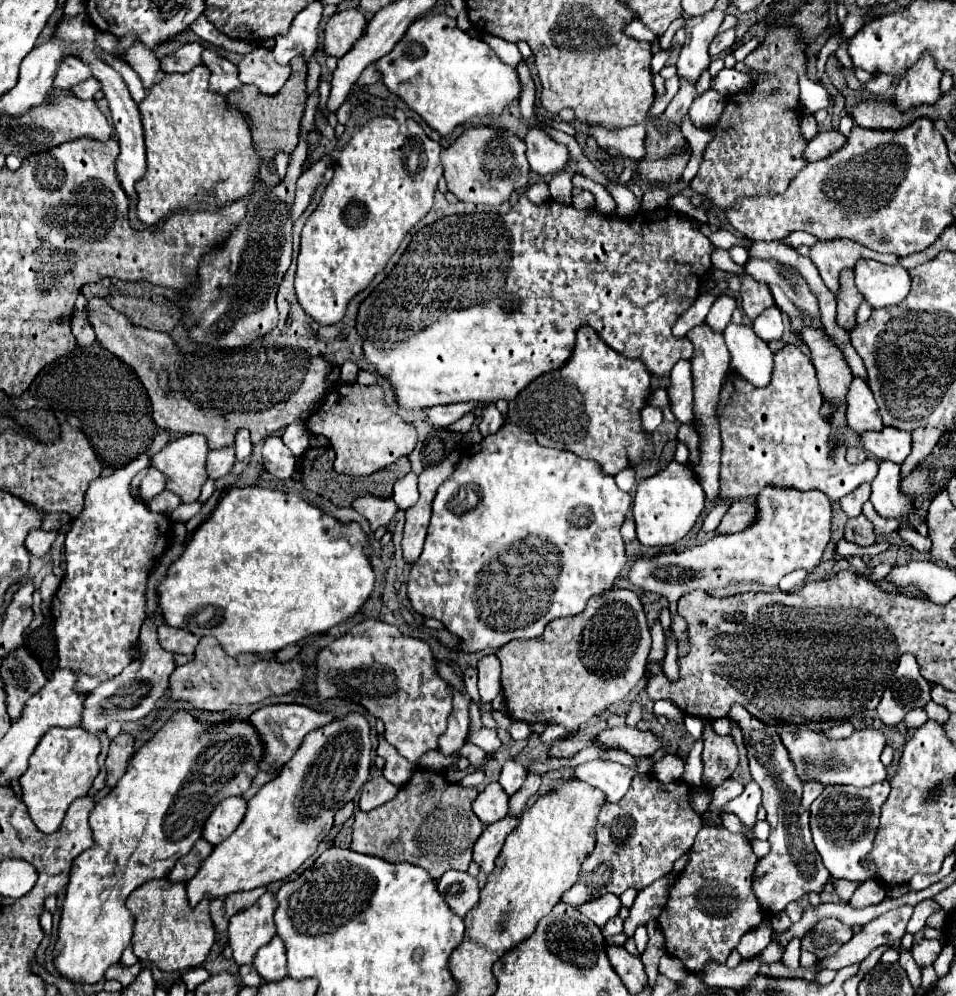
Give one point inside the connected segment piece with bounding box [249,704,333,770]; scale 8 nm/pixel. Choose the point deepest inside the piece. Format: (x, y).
(282, 726)

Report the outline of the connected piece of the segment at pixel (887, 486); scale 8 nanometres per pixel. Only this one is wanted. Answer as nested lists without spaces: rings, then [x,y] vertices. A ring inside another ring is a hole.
[[[887,460],[879,462],[879,472],[875,482],[871,482],[871,490],[871,502],[881,516],[897,518],[899,526],[911,526],[919,534],[927,536],[927,524],[919,518],[913,500],[903,496],[899,490],[899,464]]]

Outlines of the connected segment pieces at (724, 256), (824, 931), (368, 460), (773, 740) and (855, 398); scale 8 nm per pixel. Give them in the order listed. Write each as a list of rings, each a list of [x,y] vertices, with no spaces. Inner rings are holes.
[[[715,249],[711,255],[711,261],[714,268],[723,270],[724,272],[729,272],[734,276],[746,273],[742,266],[733,262],[727,250]]]
[[[827,918],[817,922],[815,930],[805,934],[801,940],[801,948],[813,952],[817,958],[833,956],[845,942],[849,942],[853,936],[851,928],[841,924],[835,918]]]
[[[339,384],[331,390],[323,406],[305,422],[311,434],[323,434],[329,438],[337,458],[335,472],[349,476],[369,476],[397,458],[407,456],[417,444],[417,432],[399,414],[395,414],[383,400],[381,386]]]
[[[739,704],[731,708],[729,718],[735,720],[743,730],[751,776],[763,790],[763,808],[767,810],[767,822],[771,826],[771,850],[765,858],[759,860],[753,872],[753,892],[763,912],[771,912],[771,916],[775,916],[783,912],[789,902],[799,900],[807,892],[821,892],[831,874],[823,866],[819,852],[815,852],[809,828],[809,810],[799,804],[803,782],[799,780],[799,776],[795,776],[795,764],[791,764],[791,758],[787,756],[787,748],[783,748],[779,734],[775,732],[775,728],[769,728],[761,720],[753,718]]]
[[[859,376],[853,378],[851,390],[847,396],[847,424],[857,434],[861,434],[865,430],[881,430],[883,428],[873,392],[869,390],[867,382]]]

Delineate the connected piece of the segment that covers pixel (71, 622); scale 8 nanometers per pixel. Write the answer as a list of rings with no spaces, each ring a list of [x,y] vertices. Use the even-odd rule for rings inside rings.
[[[149,451],[133,462],[115,470],[107,478],[97,478],[85,492],[85,508],[71,530],[65,534],[65,576],[51,600],[55,616],[55,636],[59,644],[59,668],[79,670],[79,692],[91,692],[99,684],[115,678],[133,660],[133,648],[139,638],[139,628],[147,616],[147,582],[155,558],[168,548],[173,532],[173,520],[167,514],[151,512],[143,500],[133,498],[130,492],[132,478],[150,464]]]

